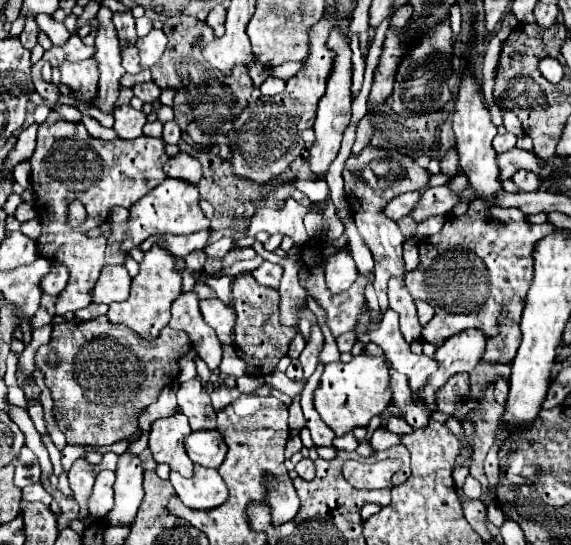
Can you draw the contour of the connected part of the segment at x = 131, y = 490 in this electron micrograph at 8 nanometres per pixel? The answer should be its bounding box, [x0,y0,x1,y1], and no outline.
[104,453,144,525]

